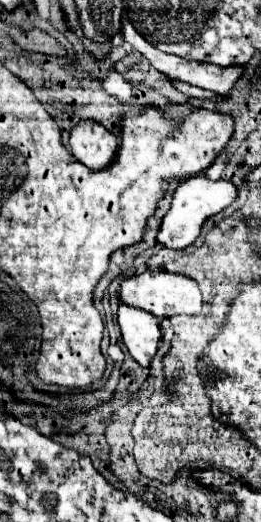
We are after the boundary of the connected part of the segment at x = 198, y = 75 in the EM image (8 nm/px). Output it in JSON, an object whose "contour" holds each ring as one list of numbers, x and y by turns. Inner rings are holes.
{"contour":[[127,17,123,19,125,27,123,27,123,39,127,43,131,43,157,71,165,73,167,77,175,77,179,81,191,83,195,87,201,89,209,89,215,93,229,93,233,89,233,85,237,83,237,79,243,75,243,67,229,67,229,69,217,69,217,65,201,65,197,61,185,61,173,55,167,55,163,51,157,51,153,45,149,45,139,33,137,29,127,21]]}

